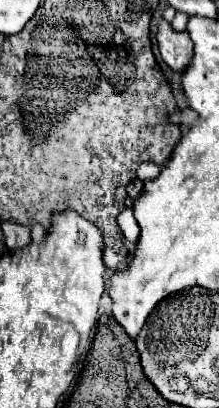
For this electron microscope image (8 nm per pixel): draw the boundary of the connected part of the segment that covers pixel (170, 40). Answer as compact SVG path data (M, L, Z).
M161 21L157 29L157 43L159 53L165 65L169 65L173 71L183 71L185 65L193 57L193 41L187 31L175 31L169 21Z

